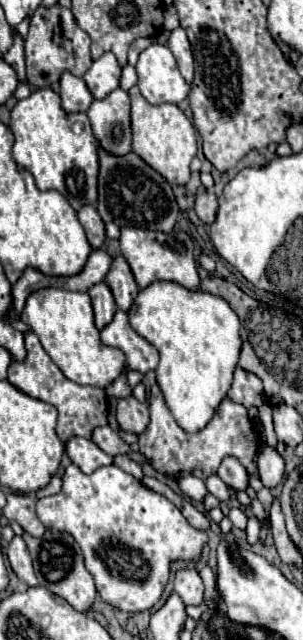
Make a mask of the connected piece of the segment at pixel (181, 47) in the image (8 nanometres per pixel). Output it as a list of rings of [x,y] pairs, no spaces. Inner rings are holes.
[[[177,27],[171,31],[169,35],[169,49],[173,51],[175,59],[177,59],[177,65],[179,65],[179,71],[181,75],[185,77],[187,83],[193,81],[193,53],[191,53],[191,45],[189,45],[189,39],[187,39],[187,33],[183,31],[183,27]]]

